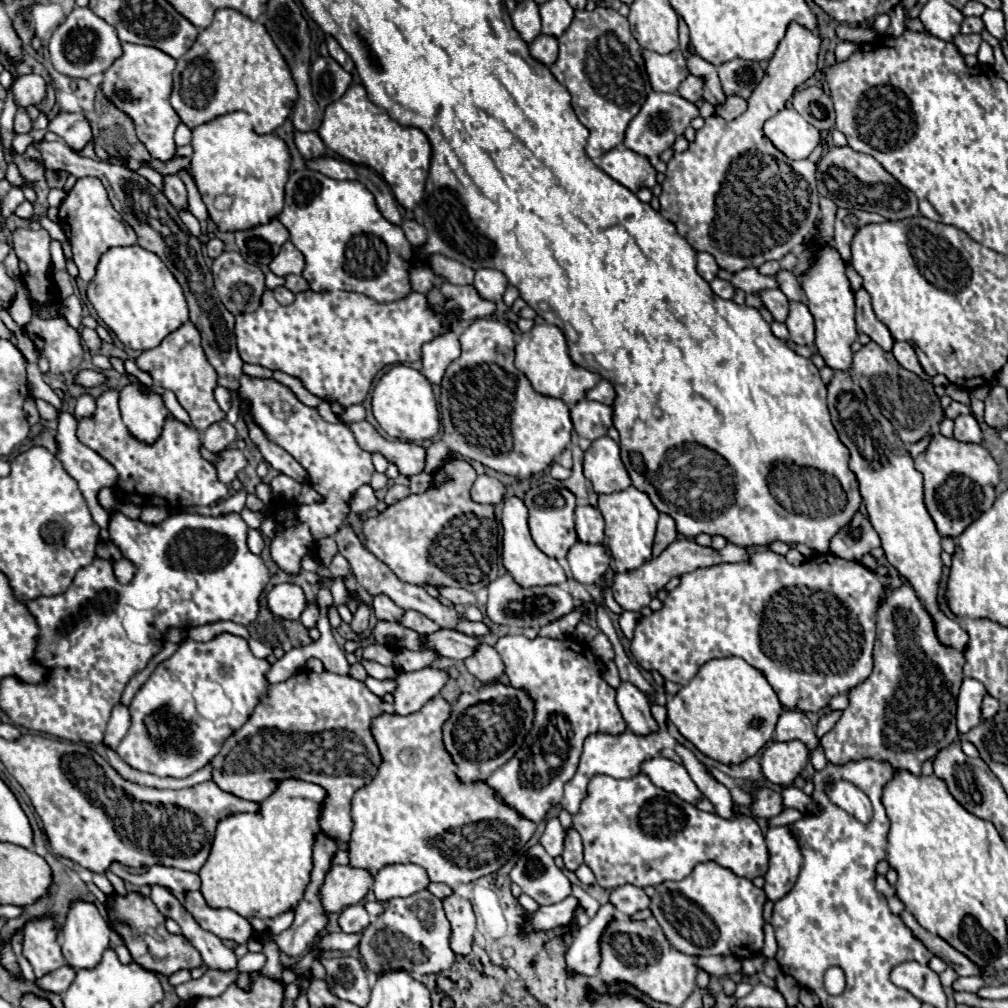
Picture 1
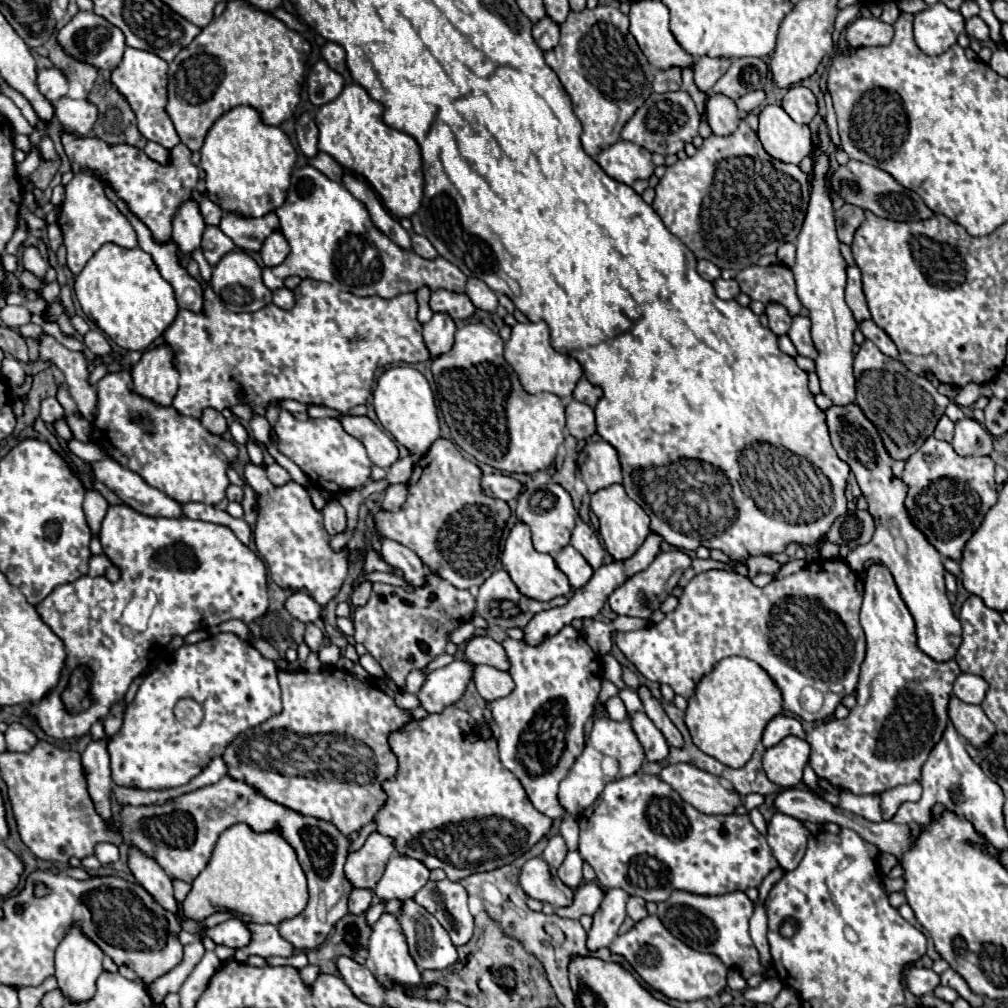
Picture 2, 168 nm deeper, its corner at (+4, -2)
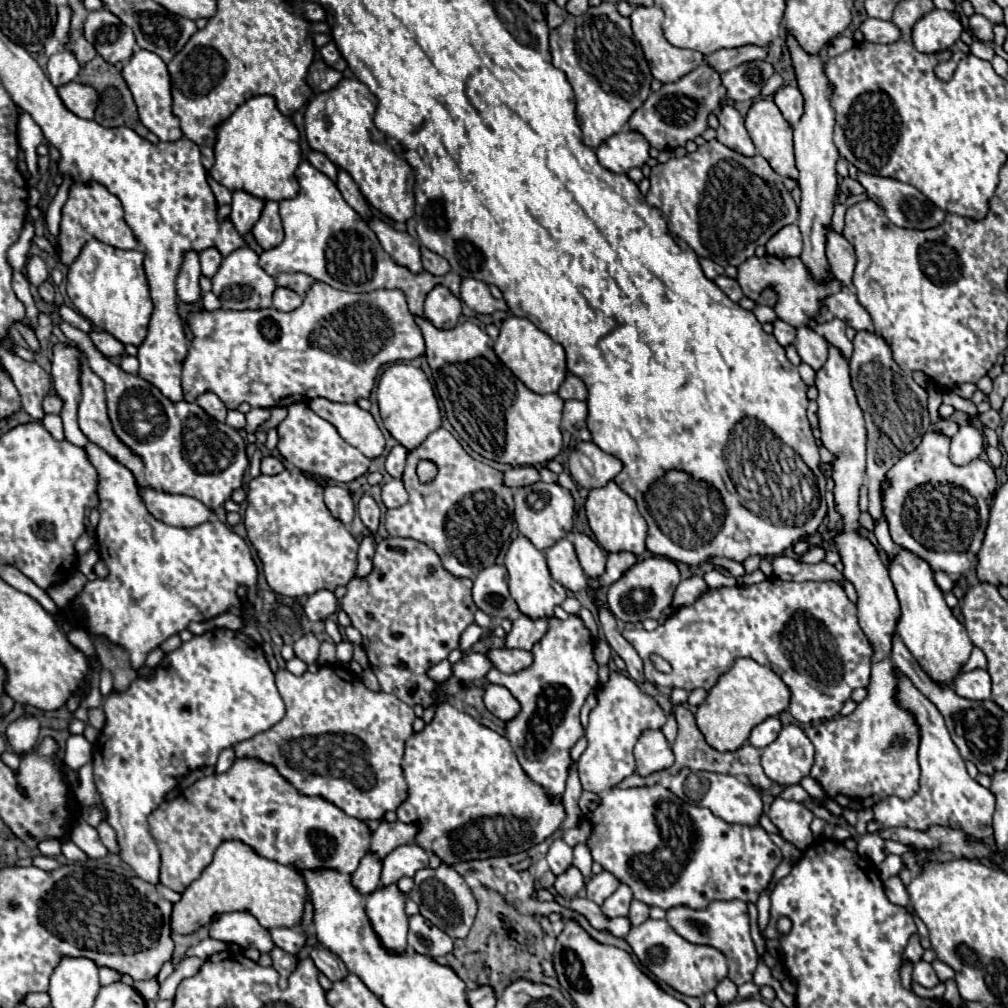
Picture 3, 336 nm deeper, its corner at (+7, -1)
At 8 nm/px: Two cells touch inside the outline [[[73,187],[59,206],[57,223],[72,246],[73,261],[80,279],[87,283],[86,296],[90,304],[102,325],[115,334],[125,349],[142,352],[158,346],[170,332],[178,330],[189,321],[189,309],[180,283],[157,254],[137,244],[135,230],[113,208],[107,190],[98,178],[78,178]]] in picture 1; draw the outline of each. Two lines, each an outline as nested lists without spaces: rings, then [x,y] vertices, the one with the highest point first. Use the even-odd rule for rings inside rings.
[[[85,176],[67,192],[66,197],[59,206],[58,224],[62,228],[77,266],[79,277],[84,283],[90,283],[96,274],[96,266],[100,256],[109,248],[133,246],[137,243],[137,234],[126,223],[110,202],[106,188],[95,177]]]
[[[142,246],[109,248],[100,256],[86,296],[102,325],[115,334],[125,349],[140,352],[158,346],[170,332],[189,321],[184,291],[160,257]]]

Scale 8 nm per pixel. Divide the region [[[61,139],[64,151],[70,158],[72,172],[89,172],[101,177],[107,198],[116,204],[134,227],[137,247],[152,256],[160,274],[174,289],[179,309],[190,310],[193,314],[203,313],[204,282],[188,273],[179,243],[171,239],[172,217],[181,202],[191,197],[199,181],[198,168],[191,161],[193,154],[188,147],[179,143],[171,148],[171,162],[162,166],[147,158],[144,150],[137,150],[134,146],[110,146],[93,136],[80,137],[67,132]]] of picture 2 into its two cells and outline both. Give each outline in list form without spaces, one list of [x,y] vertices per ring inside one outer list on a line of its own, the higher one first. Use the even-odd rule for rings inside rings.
[[[67,132],[61,139],[64,151],[70,158],[72,172],[94,173],[107,179],[115,187],[116,195],[128,203],[130,211],[151,227],[156,239],[160,242],[171,239],[172,217],[181,202],[191,197],[199,181],[197,165],[191,161],[193,154],[186,145],[179,143],[171,148],[171,162],[162,166],[147,158],[144,150],[137,150],[134,146],[110,146],[93,136],[80,137]]]
[[[101,178],[101,185],[104,187],[104,193],[107,198],[116,204],[118,210],[121,214],[124,214],[130,225],[134,227],[134,230],[137,234],[137,247],[140,247],[144,252],[148,252],[156,265],[160,274],[164,280],[167,280],[174,289],[177,304],[179,309],[186,309],[193,312],[193,314],[203,313],[204,308],[204,282],[200,279],[192,278],[188,273],[187,265],[183,263],[183,253],[179,249],[179,243],[176,243],[175,239],[167,239],[165,242],[160,242],[159,239],[156,239],[155,235],[152,234],[151,227],[147,226],[147,223],[144,223],[143,219],[138,218],[134,212],[130,211],[128,208],[128,203],[124,202],[119,195],[116,195],[115,187],[111,186],[111,183],[107,182],[107,179]]]

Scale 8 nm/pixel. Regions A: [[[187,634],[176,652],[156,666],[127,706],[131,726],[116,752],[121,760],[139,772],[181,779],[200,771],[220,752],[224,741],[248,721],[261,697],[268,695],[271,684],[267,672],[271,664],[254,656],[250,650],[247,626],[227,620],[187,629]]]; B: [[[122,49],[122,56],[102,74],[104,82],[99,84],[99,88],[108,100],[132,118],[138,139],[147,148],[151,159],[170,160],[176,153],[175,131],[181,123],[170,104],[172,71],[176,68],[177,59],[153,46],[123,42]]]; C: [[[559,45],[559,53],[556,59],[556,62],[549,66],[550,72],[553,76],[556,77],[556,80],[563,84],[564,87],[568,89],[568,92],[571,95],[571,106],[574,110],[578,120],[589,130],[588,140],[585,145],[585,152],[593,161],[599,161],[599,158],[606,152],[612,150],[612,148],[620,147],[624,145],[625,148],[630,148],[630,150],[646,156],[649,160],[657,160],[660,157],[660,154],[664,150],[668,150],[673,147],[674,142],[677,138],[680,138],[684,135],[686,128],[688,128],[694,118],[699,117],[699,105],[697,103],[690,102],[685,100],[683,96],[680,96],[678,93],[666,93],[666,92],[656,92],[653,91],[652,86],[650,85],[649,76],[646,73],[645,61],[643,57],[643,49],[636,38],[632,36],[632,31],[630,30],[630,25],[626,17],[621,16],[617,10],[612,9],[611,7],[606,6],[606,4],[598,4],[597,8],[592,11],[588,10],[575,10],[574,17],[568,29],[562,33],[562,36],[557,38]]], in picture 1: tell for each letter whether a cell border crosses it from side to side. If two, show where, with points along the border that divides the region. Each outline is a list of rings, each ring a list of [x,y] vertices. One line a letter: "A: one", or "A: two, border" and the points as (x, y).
A: two, border (187, 639), (208, 641), (215, 635), (228, 631), (240, 635), (247, 640)
B: one
C: two, border (653, 91), (646, 97), (627, 124), (623, 135), (623, 144)

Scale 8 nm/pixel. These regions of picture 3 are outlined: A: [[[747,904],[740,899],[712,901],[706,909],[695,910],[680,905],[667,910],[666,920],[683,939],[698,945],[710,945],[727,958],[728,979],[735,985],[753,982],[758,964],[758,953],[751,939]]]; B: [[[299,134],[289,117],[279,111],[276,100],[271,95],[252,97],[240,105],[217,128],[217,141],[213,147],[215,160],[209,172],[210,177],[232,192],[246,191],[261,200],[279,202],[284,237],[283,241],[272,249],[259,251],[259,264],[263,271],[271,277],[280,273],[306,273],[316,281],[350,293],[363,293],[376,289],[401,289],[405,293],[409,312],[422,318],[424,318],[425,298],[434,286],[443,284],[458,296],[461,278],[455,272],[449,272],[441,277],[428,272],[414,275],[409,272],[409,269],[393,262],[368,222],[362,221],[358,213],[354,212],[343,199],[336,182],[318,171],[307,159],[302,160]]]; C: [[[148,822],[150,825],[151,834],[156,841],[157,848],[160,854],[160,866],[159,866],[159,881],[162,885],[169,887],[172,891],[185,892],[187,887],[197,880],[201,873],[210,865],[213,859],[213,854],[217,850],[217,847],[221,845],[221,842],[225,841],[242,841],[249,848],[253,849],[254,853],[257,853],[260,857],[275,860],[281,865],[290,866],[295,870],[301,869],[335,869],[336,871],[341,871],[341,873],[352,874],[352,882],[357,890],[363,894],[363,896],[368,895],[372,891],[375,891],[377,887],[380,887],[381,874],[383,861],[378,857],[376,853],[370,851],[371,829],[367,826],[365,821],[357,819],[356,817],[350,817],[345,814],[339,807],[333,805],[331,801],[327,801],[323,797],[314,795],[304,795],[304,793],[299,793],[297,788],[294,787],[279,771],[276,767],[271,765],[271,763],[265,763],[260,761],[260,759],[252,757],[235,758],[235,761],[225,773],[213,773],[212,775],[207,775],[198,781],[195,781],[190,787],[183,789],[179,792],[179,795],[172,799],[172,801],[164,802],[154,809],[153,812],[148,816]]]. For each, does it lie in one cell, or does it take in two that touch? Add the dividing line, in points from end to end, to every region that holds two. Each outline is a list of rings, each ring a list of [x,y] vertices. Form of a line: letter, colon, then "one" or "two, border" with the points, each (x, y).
A: one
B: two, border (301, 159), (294, 172), (299, 185), (297, 192), (293, 196), (283, 198), (279, 202)
C: two, border (369, 851), (360, 859), (352, 874)

